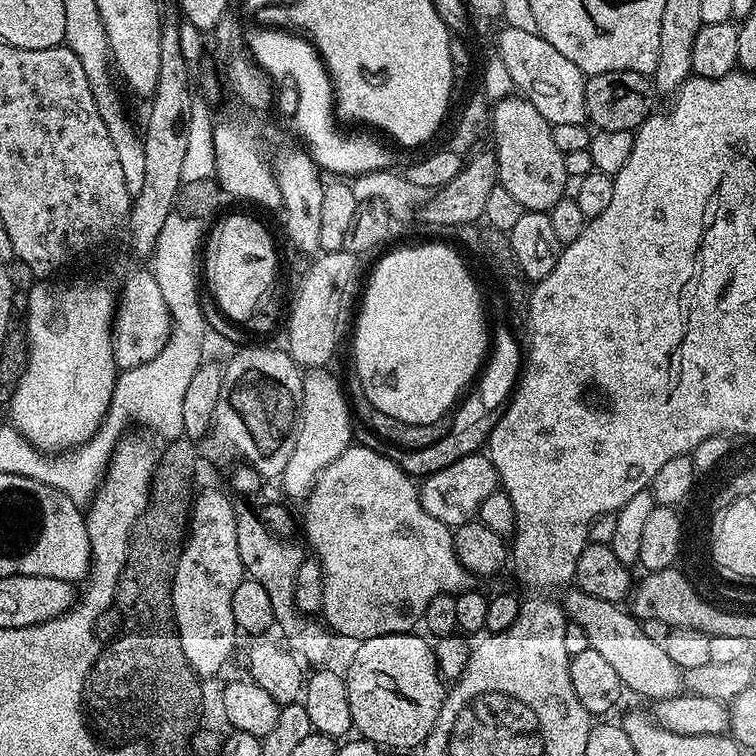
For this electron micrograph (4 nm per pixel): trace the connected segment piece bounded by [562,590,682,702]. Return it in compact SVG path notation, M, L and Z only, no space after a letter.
M571 590L562 599L562 607L565 617L571 623L582 626L582 630L586 630L586 638L588 639L589 648L598 650L598 654L602 654L602 658L606 658L606 662L610 662L610 666L618 674L621 685L625 689L628 688L632 692L637 692L640 696L645 696L649 702L657 700L665 700L671 696L679 696L682 692L682 670L678 666L674 666L674 662L670 662L670 657L666 654L663 643L654 640L644 632L644 625L632 615L631 611L625 610L620 604L612 604L609 600L602 598L594 598L590 594L579 590Z

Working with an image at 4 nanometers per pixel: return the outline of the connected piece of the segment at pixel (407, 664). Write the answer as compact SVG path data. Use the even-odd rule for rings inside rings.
M399 632L359 641L346 671L353 729L384 750L419 749L442 710L446 684L436 665L436 653L431 643L416 635Z

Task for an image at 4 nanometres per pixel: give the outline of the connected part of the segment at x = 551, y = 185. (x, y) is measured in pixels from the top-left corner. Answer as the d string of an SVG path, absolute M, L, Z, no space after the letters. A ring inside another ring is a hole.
M519 94L503 96L490 108L492 136L496 139L496 179L499 187L511 194L525 212L551 212L558 202L565 199L570 188L566 174L564 152L554 146L552 125L534 105Z

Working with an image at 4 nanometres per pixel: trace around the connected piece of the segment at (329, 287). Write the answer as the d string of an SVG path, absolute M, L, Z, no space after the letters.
M343 250L317 255L303 282L295 289L296 301L292 304L292 313L286 316L286 351L301 369L325 367L329 363L327 360L335 354L344 331L347 328L349 331L358 304L358 293L362 288L360 264L356 260L359 260L357 253Z

